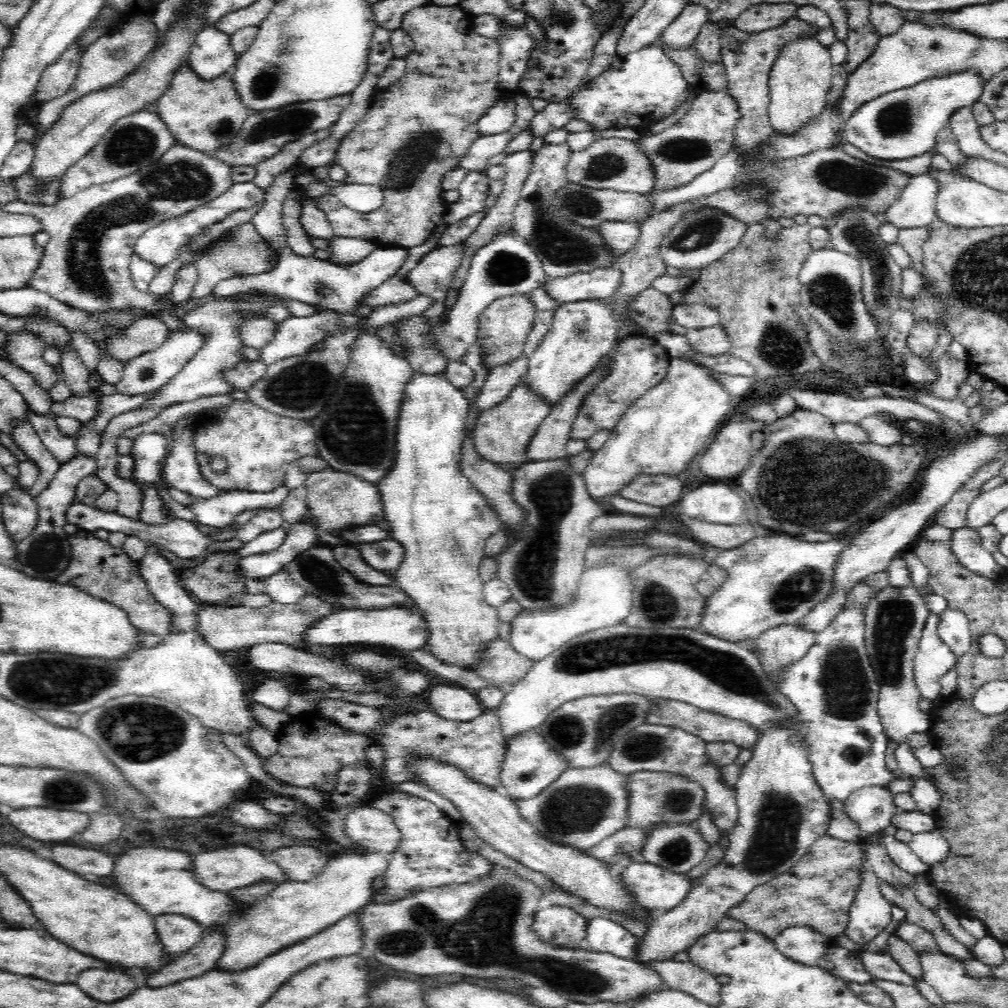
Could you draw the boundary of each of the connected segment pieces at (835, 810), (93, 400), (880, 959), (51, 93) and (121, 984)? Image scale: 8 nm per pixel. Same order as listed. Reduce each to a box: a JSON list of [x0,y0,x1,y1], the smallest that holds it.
[[825,797,861,844],[51,383,116,423],[859,951,916,985],[35,45,79,104],[75,970,140,1004]]

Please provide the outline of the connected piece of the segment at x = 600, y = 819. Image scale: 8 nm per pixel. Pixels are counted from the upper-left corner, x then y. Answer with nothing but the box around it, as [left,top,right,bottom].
[512,762,632,852]

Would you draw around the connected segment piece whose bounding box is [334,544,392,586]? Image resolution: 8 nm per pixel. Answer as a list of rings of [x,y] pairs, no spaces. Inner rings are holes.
[[[336,545],[334,546],[334,556],[356,580],[364,582],[366,585],[385,586],[392,582],[392,577],[388,577],[370,566],[356,545]]]

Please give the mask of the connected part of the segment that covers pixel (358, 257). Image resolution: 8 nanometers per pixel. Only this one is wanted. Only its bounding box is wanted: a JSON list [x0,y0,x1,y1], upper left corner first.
[326,236,375,267]

